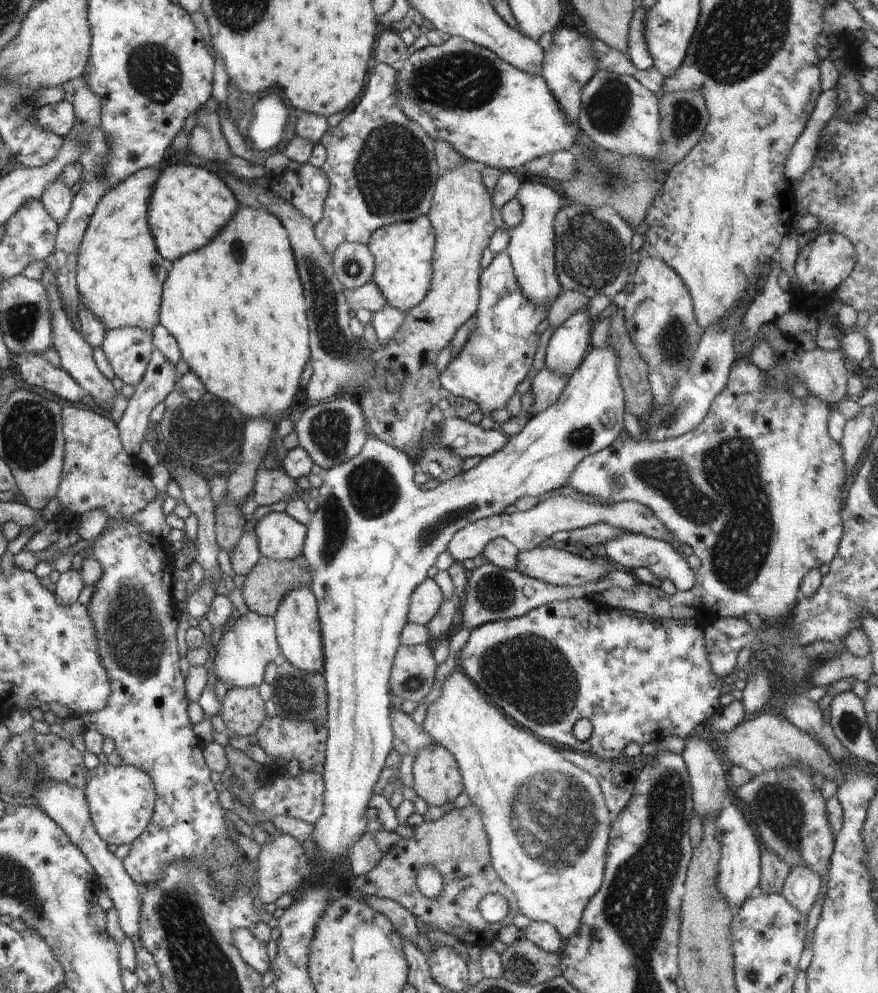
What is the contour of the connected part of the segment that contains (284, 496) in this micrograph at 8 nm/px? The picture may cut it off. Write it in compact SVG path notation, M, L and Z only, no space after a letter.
M262 466L258 468L252 494L252 499L258 504L258 507L269 507L278 502L292 501L298 498L305 502L310 500L306 491L302 490L284 469L265 469Z

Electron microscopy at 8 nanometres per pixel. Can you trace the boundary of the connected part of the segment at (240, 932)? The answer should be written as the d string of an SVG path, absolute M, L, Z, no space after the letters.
M236 928L232 932L232 944L236 946L240 957L252 970L260 976L271 968L271 960L267 954L267 946L258 942L246 928Z

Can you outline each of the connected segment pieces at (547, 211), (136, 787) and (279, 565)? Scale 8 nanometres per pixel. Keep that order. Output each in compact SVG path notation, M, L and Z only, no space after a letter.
M530 181L521 184L517 198L523 205L524 218L516 228L508 228L509 246L506 254L512 262L514 276L520 290L528 298L528 302L546 311L562 292L562 286L556 275L554 218L560 212L565 199L544 184Z
M100 763L99 767L90 771L90 773L90 780L86 784L84 793L86 794L86 800L88 800L90 816L92 816L96 832L106 842L106 845L114 844L114 846L120 846L132 844L134 840L137 840L146 831L154 813L155 792L150 776L144 770L128 766L128 764L110 766L109 763Z
M267 557L261 560L252 568L252 571L246 575L244 588L242 588L242 597L250 611L258 615L273 618L278 612L278 606L282 602L282 598L294 590L294 588L312 588L312 568L310 564L303 558L298 557L294 560L276 561Z

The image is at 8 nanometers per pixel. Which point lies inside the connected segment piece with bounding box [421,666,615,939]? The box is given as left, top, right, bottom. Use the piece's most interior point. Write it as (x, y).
(546, 819)

